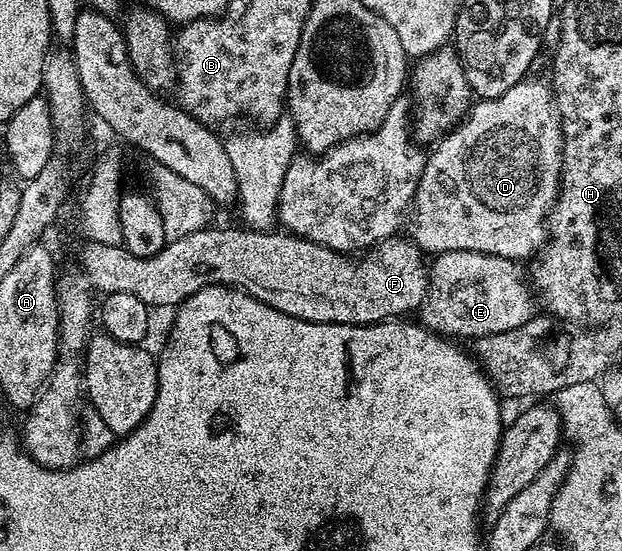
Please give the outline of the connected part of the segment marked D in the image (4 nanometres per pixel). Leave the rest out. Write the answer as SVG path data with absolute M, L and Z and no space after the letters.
M532 80L519 81L510 87L510 91L497 97L477 100L469 108L467 117L452 132L445 133L435 142L433 149L436 150L427 154L406 225L410 239L425 254L478 251L509 257L520 263L523 257L535 258L543 250L548 237L548 214L560 193L564 136L551 88L545 82L543 85Z

